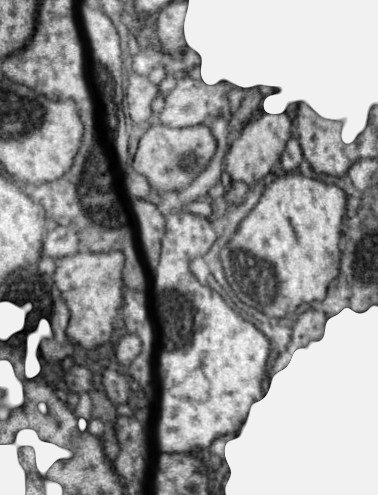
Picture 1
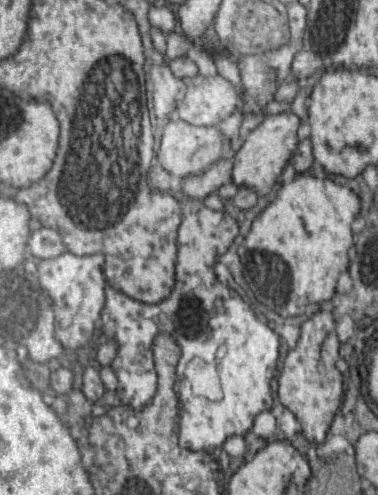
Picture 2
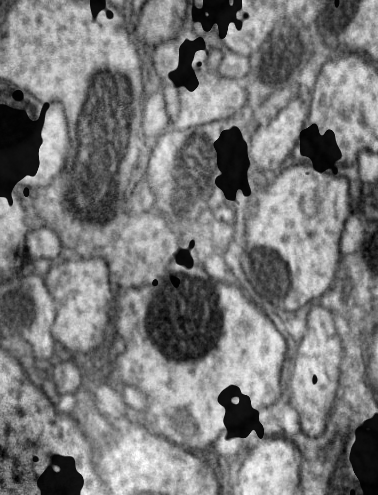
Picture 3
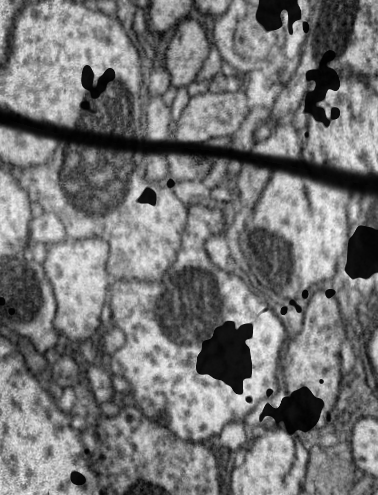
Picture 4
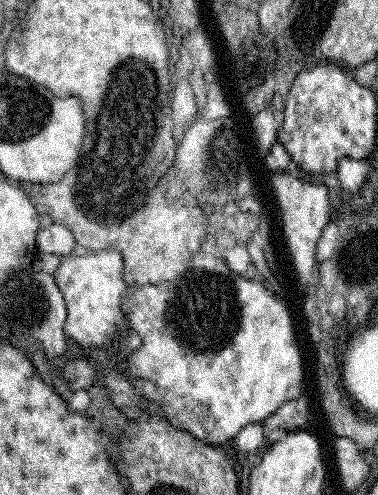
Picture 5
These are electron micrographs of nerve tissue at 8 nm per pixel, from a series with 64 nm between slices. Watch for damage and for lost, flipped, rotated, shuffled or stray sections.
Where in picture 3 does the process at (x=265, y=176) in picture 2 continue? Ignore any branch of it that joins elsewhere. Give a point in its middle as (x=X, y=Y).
(x=271, y=145)

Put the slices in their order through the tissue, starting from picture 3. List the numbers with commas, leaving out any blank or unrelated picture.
3, 5, 4, 1, 2

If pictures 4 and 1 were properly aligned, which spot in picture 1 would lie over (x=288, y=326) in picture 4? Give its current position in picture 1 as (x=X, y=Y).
(x=276, y=341)

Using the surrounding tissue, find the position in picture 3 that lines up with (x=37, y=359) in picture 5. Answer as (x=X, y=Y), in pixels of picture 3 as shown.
(x=27, y=362)

